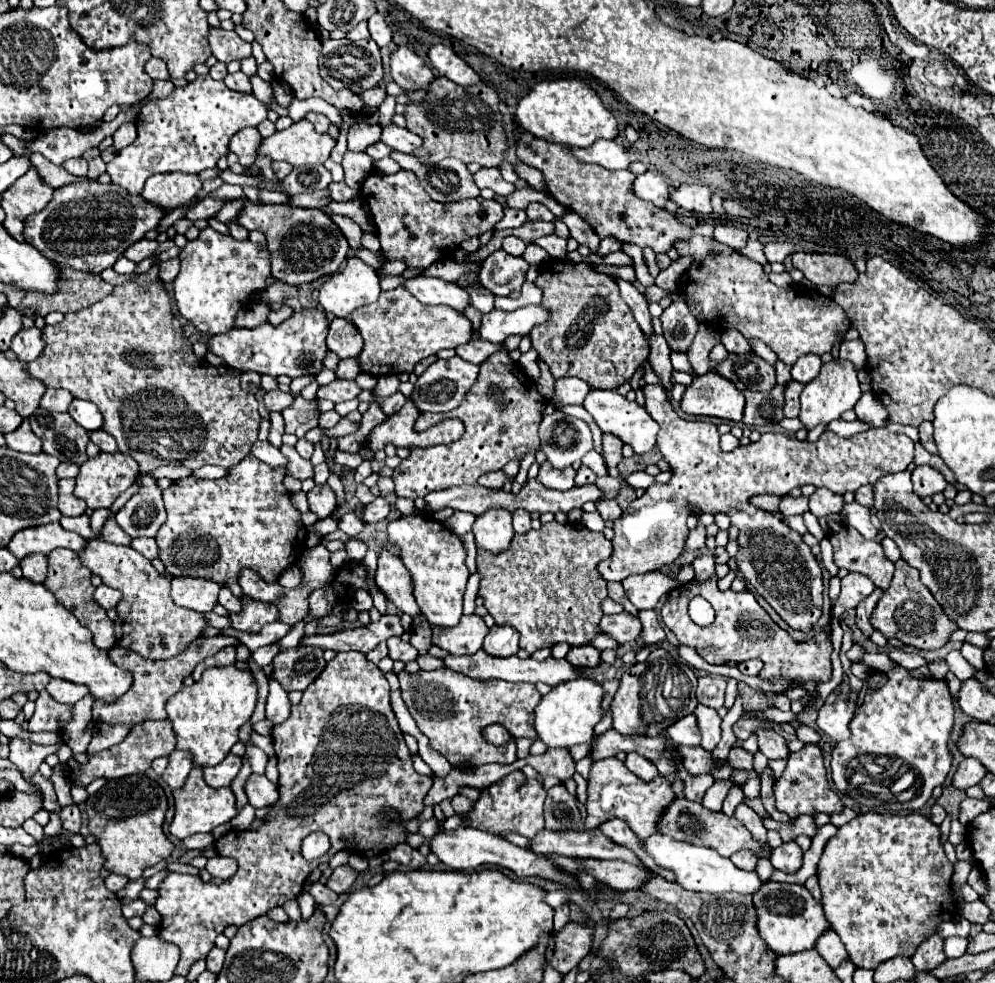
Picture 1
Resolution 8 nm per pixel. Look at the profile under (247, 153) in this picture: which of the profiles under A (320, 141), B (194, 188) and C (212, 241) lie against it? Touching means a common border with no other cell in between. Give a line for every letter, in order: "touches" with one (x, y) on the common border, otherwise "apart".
A: touches (258, 146)
B: apart
C: apart

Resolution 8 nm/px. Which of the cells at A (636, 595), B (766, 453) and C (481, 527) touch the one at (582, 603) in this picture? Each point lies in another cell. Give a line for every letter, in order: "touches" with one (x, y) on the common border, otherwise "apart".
A: apart
B: touches (604, 560)
C: touches (499, 551)

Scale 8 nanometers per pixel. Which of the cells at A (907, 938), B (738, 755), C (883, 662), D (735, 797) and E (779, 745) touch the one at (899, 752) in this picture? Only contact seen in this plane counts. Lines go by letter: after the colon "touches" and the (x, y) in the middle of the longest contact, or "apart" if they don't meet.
A: touches (891, 813)
B: apart
C: touches (890, 668)
D: apart
E: apart

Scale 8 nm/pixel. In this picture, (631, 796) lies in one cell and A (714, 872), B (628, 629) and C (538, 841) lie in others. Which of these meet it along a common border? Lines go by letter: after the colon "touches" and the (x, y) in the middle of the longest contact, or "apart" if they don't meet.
A: touches (651, 835)
B: apart
C: touches (589, 829)

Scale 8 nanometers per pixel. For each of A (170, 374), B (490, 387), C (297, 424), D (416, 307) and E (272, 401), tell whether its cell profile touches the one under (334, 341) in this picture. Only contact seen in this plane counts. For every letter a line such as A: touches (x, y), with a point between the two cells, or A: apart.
A: apart
B: apart
C: apart
D: touches (360, 333)
E: apart

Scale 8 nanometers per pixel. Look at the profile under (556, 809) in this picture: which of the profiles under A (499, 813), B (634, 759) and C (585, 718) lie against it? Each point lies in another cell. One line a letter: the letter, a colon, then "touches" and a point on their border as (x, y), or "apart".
A: touches (542, 809)
B: apart
C: apart

